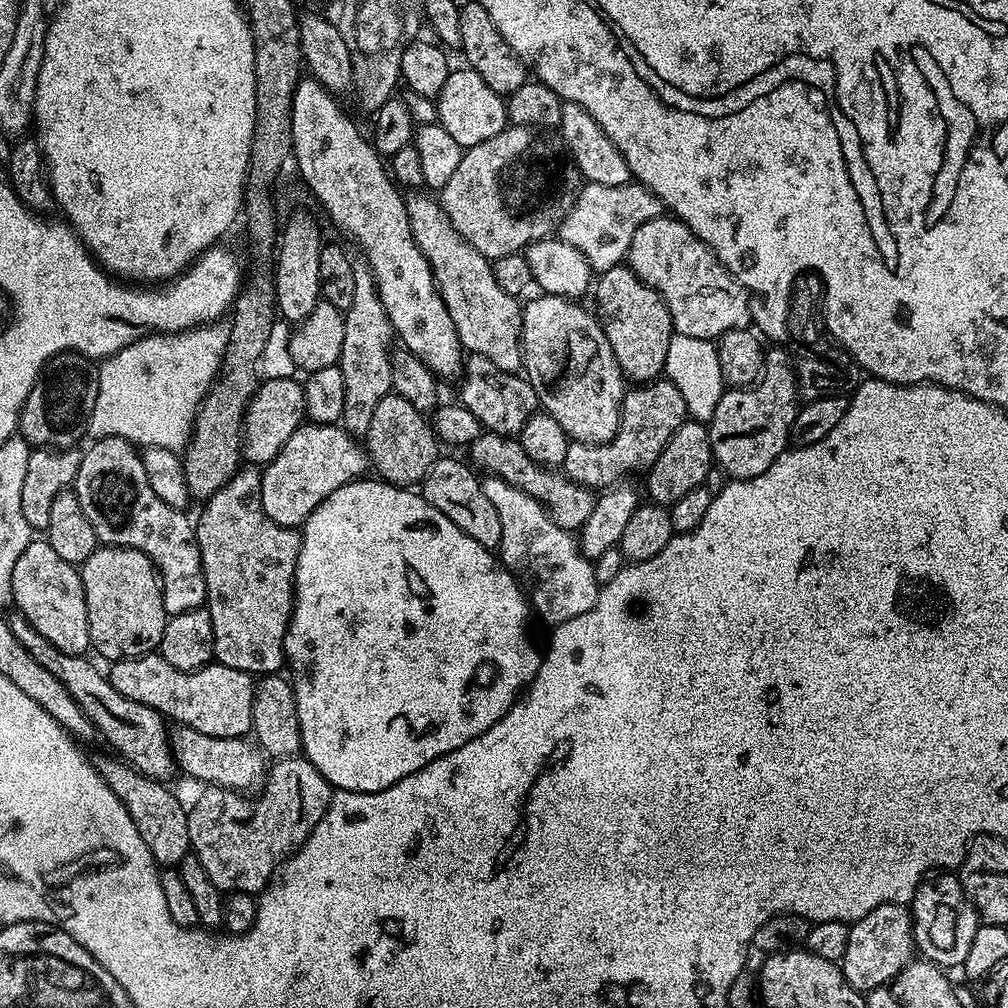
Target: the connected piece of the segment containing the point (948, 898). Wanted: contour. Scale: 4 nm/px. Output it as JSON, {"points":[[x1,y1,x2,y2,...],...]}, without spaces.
{"points":[[936,874,925,879,916,889,910,911,912,937,916,940,919,955,944,970,949,970,955,964,956,967,963,965,982,921,976,915,976,908,968,901,968,895,962,890,959,875]]}

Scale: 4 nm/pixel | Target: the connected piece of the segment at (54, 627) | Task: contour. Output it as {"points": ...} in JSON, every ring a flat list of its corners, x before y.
{"points":[[34,538,18,557,12,579,15,607,58,650,71,656,83,656,90,648,90,626,86,614,86,594,77,565,59,556,47,539]]}

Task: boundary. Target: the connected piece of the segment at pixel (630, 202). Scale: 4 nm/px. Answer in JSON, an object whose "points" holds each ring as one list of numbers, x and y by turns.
{"points":[[629,182,622,186,585,183,576,193,576,201,558,229,559,239,570,242,574,250,582,250,593,273,599,274,621,263,630,250,638,226,661,215,659,198,642,184]]}

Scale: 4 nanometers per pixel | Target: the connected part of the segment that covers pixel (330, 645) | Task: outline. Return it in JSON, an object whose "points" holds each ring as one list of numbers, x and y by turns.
{"points":[[379,478,352,480,334,490,310,514,302,526,300,553,296,567,296,603,284,639,287,667,292,667,290,683,296,695,300,746,304,759,312,763,333,789,342,792,377,792,394,786,402,778,422,770,434,758,466,746,478,738,494,722,498,722,516,703,538,674,542,659,541,649,528,641,530,605,526,592,515,576,500,563,491,548,474,542,466,530,458,530,442,510,438,510,416,490,408,486,390,484]]}

